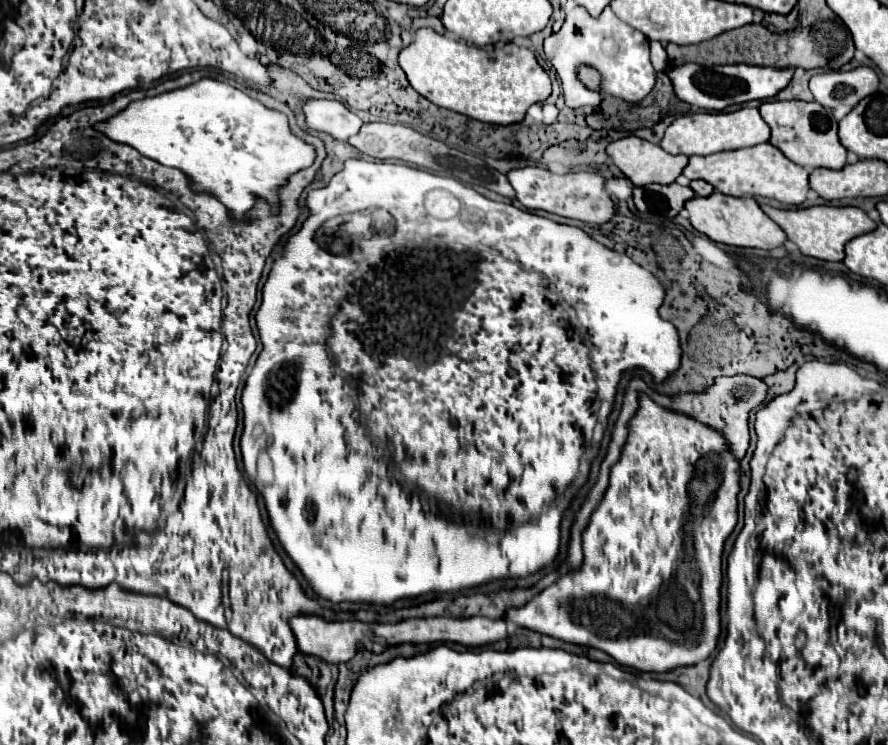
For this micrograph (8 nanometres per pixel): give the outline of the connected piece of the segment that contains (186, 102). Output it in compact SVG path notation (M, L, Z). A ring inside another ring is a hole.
M208 77L182 89L134 101L126 111L120 111L118 115L110 117L106 123L98 123L96 127L112 141L128 143L144 157L150 157L168 167L182 169L190 177L194 191L208 191L216 195L230 209L232 217L238 219L242 219L242 215L254 205L256 197L270 199L274 203L272 211L278 211L276 189L286 183L292 173L310 167L314 161L314 147L306 145L290 133L284 113L266 109L260 101L248 97L244 91Z

